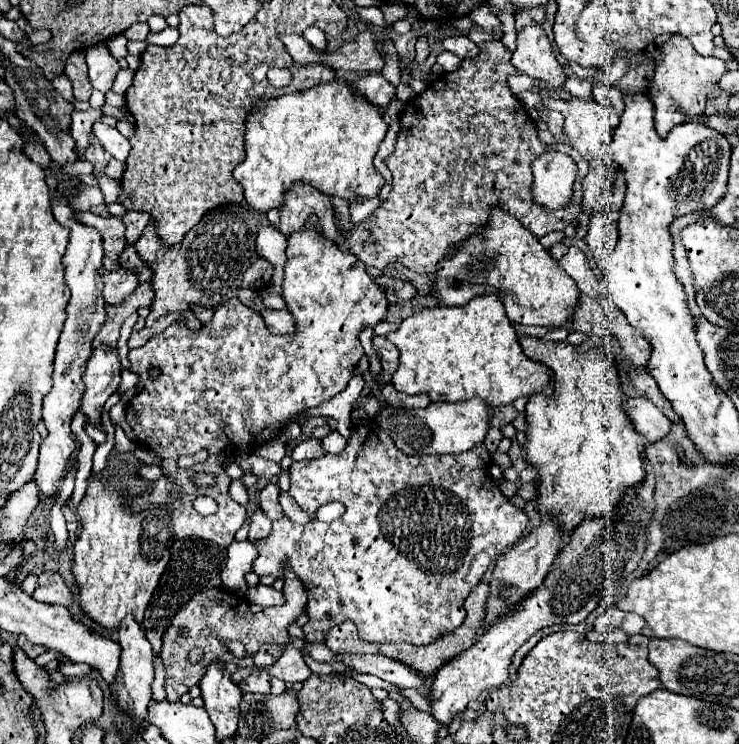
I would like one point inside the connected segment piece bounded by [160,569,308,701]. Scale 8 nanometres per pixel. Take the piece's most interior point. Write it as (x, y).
(211, 616)

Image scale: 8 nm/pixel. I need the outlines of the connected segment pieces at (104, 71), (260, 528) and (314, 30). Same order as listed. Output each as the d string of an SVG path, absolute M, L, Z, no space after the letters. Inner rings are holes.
M98 43L86 51L86 63L88 63L88 77L90 85L102 93L112 89L112 83L116 79L116 73L120 71L118 61L108 53L104 43Z
M256 507L256 509L250 513L250 531L248 531L248 539L250 539L252 543L262 541L264 537L270 535L270 529L272 529L272 521L262 513L260 507Z
M309 27L303 33L303 37L319 52L324 52L327 47L325 33L317 27Z

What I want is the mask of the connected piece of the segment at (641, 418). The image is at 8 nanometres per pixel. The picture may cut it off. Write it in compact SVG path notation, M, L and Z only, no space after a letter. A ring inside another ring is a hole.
M626 397L622 401L622 409L630 417L634 429L650 443L668 435L668 431L672 427L672 423L648 399L640 399L640 397L628 399Z

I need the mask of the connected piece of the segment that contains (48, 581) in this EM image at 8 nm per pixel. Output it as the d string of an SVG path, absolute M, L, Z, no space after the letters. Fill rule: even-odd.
M44 571L38 577L38 585L32 597L40 603L58 603L64 607L72 605L72 591L56 571Z

